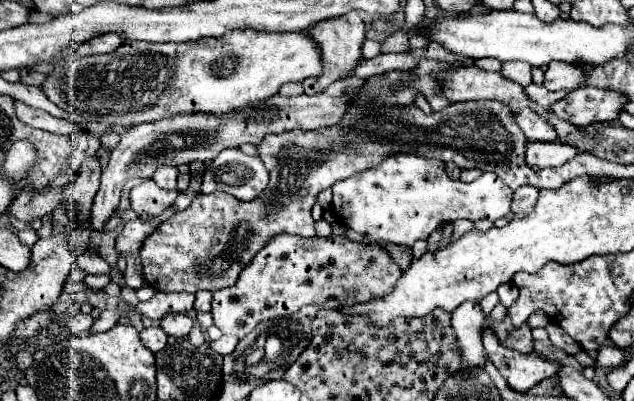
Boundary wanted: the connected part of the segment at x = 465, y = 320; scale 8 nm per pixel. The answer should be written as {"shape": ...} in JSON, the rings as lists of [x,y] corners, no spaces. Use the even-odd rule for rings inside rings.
{"shape":[[[467,301],[465,305],[459,305],[451,313],[451,325],[457,333],[459,347],[461,347],[461,359],[463,367],[469,369],[469,365],[485,365],[485,349],[481,343],[481,331],[485,327],[485,315],[479,305],[473,305],[473,301]]]}

